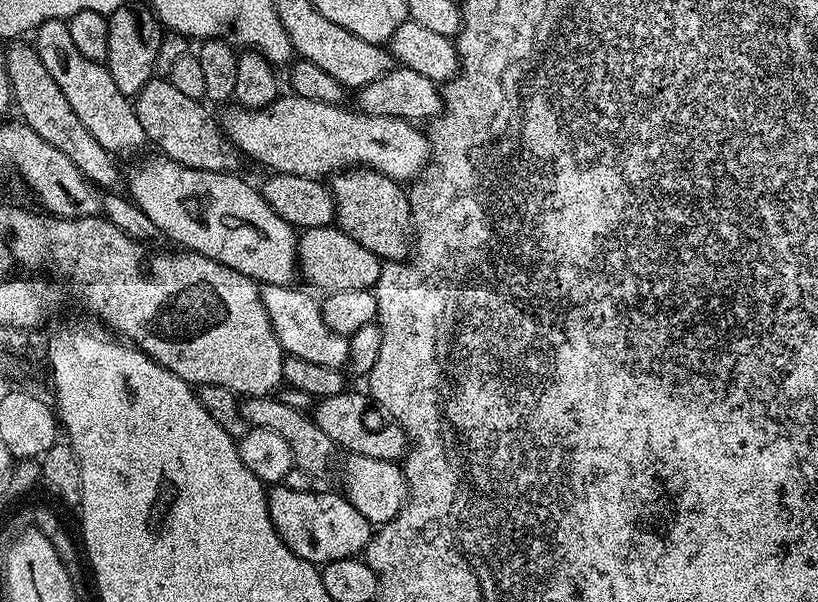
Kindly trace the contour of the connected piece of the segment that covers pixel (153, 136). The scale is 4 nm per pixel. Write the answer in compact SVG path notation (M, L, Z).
M154 78L142 86L142 90L134 98L134 107L138 114L138 122L142 122L145 141L157 144L159 151L170 157L174 162L182 166L190 166L194 170L210 170L211 172L230 172L235 173L236 168L242 161L242 153L214 121L208 117L208 112L204 109L205 105L194 98L186 98L186 94L181 94L178 89L171 84L167 78Z

